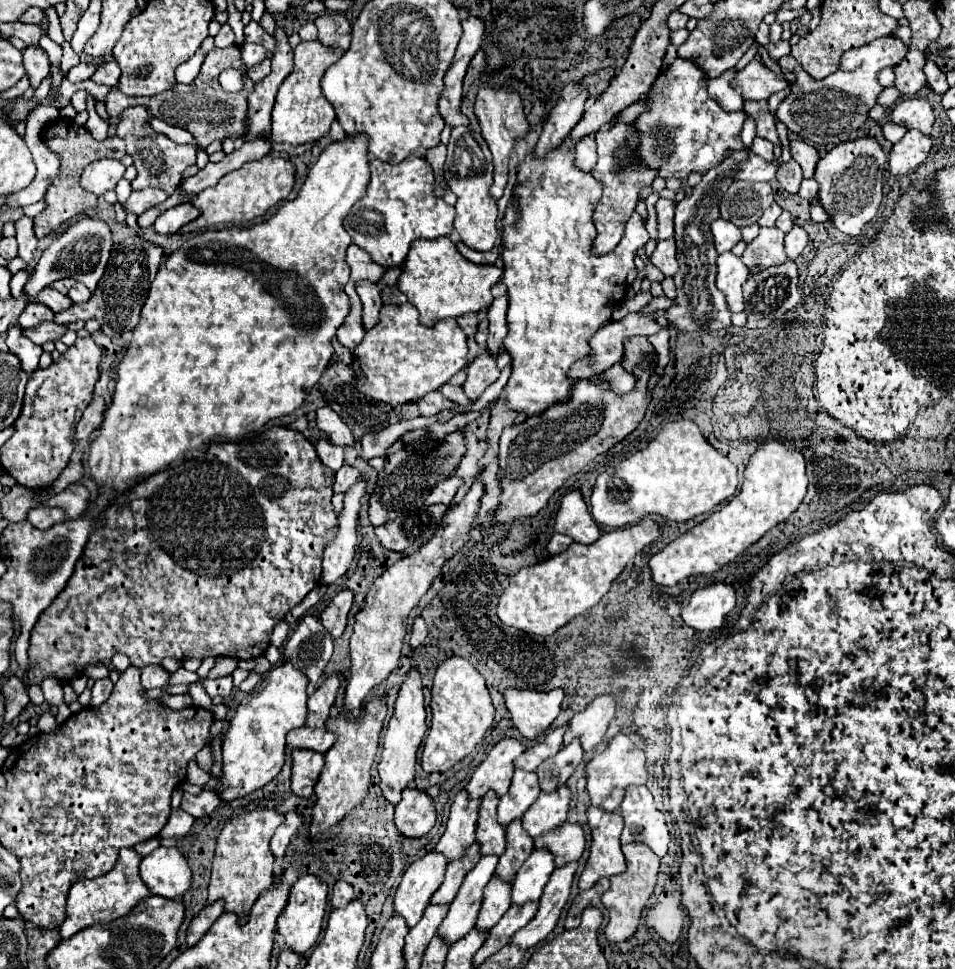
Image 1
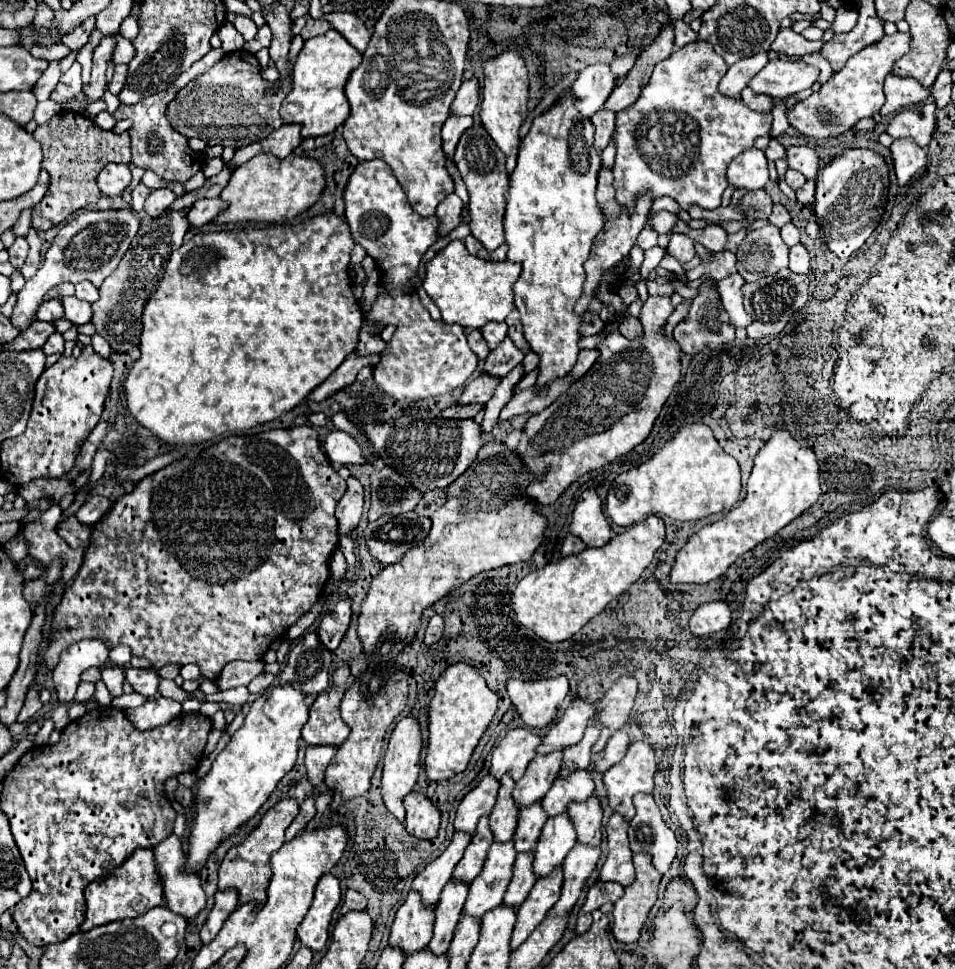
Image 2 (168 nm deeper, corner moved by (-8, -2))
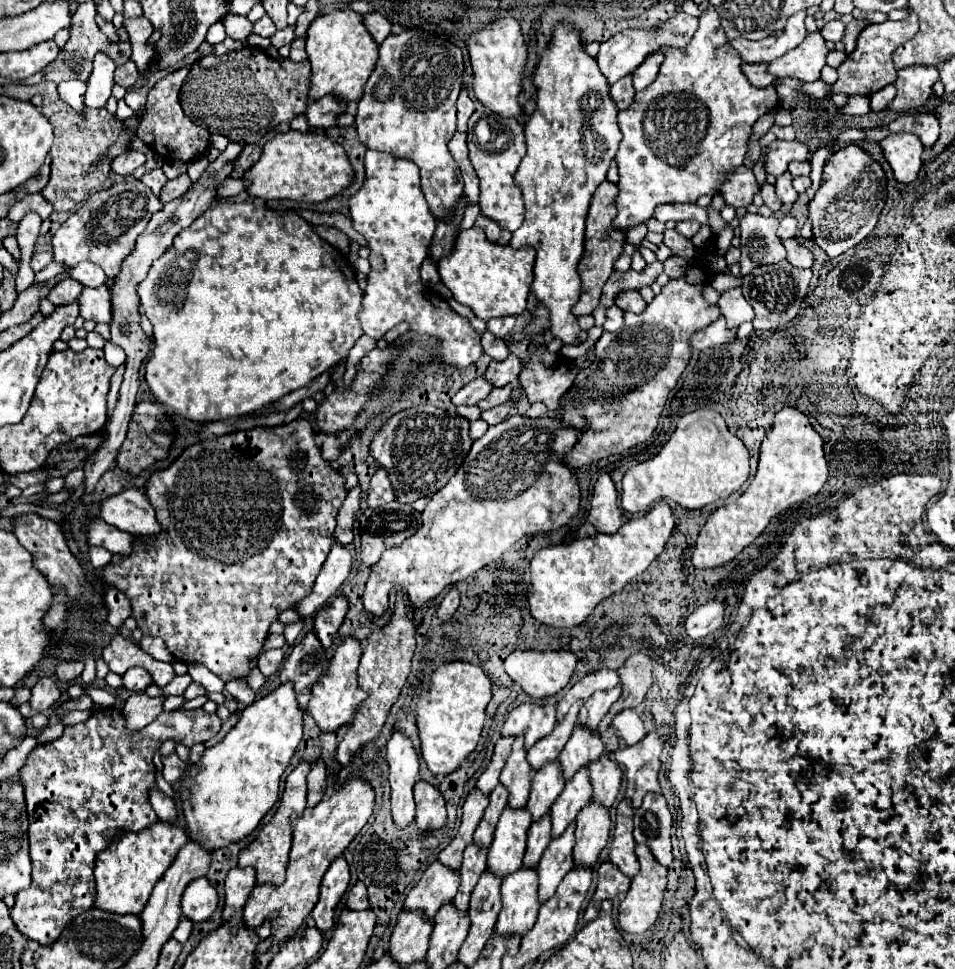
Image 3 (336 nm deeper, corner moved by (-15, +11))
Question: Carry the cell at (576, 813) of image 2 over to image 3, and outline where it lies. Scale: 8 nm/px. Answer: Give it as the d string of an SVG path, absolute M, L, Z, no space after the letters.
M604 751L600 755L600 759L592 761L592 765L588 765L590 769L590 779L592 779L592 787L594 787L594 801L600 801L602 805L610 807L620 791L620 783L622 783L622 769L608 759L608 753Z

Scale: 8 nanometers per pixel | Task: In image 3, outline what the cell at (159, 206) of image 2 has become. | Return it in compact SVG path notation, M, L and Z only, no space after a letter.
M180 175L180 177L172 179L172 181L168 181L164 185L162 193L160 193L160 201L162 203L168 203L168 201L174 201L174 199L182 197L190 189L190 185L192 185L192 181L190 181L188 175Z

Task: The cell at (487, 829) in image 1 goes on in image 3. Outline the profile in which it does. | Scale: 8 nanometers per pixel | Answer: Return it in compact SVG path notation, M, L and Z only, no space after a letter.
M516 737L512 751L506 759L506 765L502 769L500 775L504 781L504 785L510 789L510 799L508 805L510 807L524 807L530 795L530 781L532 781L532 767L526 761L526 747L524 747L524 737Z

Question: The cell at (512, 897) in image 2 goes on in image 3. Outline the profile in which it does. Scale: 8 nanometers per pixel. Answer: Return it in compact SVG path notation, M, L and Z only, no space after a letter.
M550 813L540 817L538 821L532 823L528 829L528 849L524 855L524 867L536 867L548 841L552 841L552 823L550 823Z

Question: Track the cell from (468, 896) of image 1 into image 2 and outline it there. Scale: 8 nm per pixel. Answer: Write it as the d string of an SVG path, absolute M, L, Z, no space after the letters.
M513 842L491 844L481 874L469 884L467 902L461 912L463 916L483 918L483 914L487 914L489 910L503 902L503 894L511 880L513 860L515 860Z

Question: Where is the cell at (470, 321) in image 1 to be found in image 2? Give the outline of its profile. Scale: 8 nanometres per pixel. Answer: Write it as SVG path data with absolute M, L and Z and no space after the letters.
M471 330L471 332L467 334L467 340L469 340L471 350L479 356L479 360L485 360L487 354L489 354L489 348L487 348L483 336L481 336L481 330Z

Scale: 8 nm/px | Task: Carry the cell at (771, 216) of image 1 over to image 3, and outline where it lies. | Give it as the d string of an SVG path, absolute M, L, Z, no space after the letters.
M786 171L786 173L782 173L780 177L776 177L776 193L778 193L778 197L782 199L782 203L786 205L786 207L790 207L796 199L798 199L798 193L796 193L796 189L792 187L792 175Z

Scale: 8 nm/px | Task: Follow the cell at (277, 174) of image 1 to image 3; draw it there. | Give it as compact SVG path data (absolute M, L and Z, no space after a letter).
M288 131L274 135L266 145L260 161L246 171L244 179L250 181L248 193L260 199L290 199L296 203L320 203L354 181L354 169L348 161L346 151L334 139L316 133Z

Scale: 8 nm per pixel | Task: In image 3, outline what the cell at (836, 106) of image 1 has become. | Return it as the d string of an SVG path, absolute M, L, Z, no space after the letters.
M906 7L908 17L902 21L884 21L880 25L868 25L864 33L860 33L856 49L846 57L846 61L838 67L838 81L832 85L832 93L846 93L846 95L872 95L886 85L896 81L896 67L892 63L892 53L896 47L904 45L918 33L918 15Z

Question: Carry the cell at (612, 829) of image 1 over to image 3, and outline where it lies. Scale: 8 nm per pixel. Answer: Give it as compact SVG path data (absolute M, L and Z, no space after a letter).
M622 799L616 809L616 827L610 847L610 861L628 877L634 877L640 871L636 853L634 853L634 837L632 837L632 817L634 809L628 799Z

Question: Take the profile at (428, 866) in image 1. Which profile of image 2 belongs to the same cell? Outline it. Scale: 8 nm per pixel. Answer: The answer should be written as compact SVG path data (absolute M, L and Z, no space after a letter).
M455 832L451 844L447 846L447 850L437 858L433 860L431 864L427 864L413 880L413 886L411 890L415 890L419 896L421 896L421 902L425 906L431 906L437 902L441 890L445 888L445 884L451 880L451 872L453 872L453 866L461 860L463 856L463 850L465 846L471 842L471 836L469 834L461 834L461 832Z

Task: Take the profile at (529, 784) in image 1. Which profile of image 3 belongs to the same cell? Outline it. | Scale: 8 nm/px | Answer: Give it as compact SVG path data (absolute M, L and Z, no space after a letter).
M582 701L574 703L570 707L570 711L566 713L564 721L556 723L556 729L548 737L542 737L540 741L536 741L528 749L528 763L534 767L534 771L540 769L548 761L556 761L556 757L560 755L560 751L564 749L564 745L568 743L568 739L570 739L570 735L574 731L574 725L576 725L576 717L578 717L580 707L582 707Z

